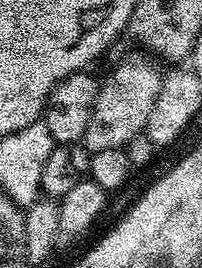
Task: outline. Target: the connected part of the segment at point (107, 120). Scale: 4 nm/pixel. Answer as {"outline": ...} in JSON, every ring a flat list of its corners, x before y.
{"outline":[[152,58,125,59,113,71,113,76,102,82,99,97,95,97,95,109,91,109,91,122,83,146,91,153,99,149,125,147,136,135,142,134,151,117,151,109,161,92,163,71]]}

